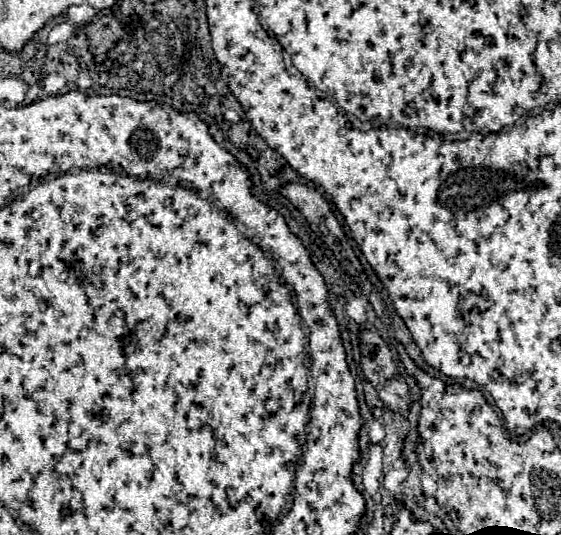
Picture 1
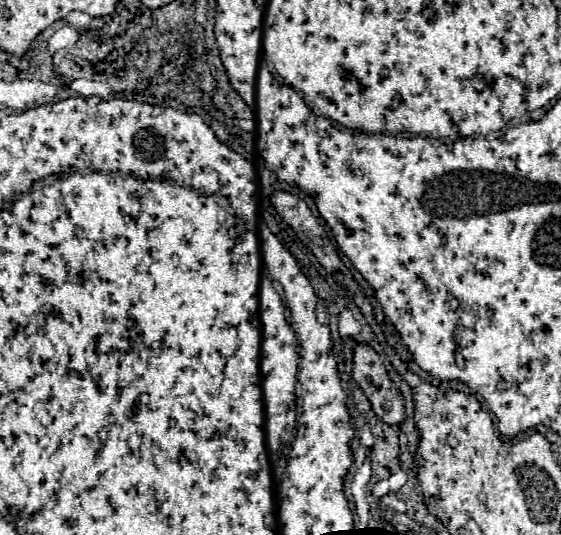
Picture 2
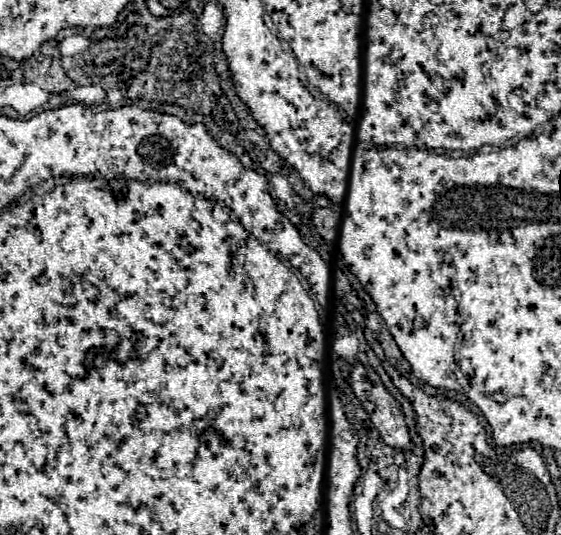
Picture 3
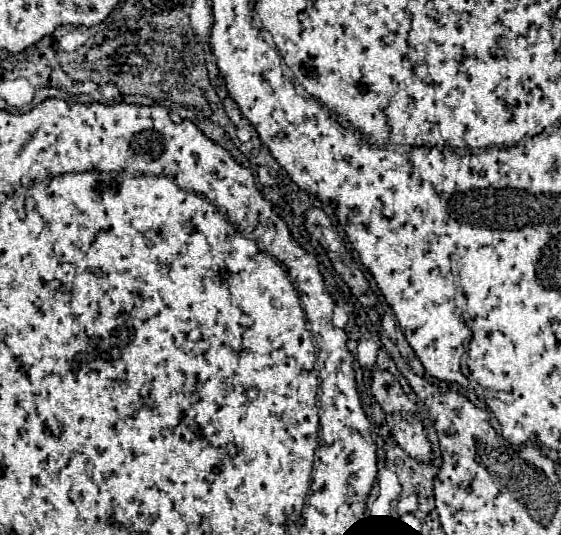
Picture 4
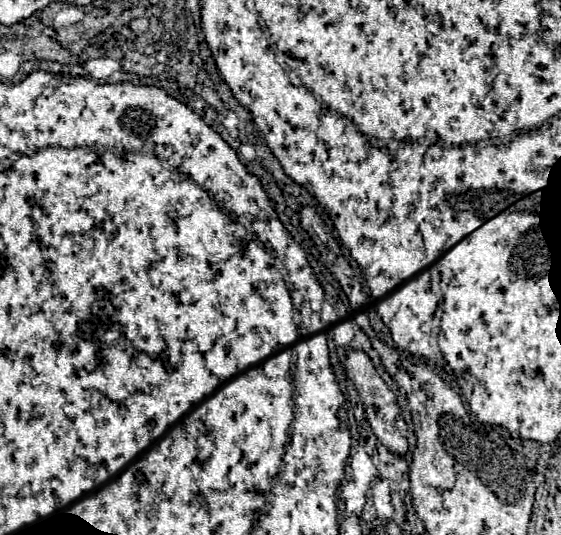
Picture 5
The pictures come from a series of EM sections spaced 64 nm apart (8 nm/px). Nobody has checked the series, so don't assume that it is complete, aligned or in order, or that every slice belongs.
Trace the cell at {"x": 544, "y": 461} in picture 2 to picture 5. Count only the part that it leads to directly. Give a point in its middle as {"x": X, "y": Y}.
{"x": 476, "y": 500}

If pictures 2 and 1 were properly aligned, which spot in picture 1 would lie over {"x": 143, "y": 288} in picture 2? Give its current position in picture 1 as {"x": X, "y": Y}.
{"x": 135, "y": 280}

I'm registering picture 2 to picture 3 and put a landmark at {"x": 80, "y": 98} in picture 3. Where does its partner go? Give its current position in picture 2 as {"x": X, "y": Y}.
{"x": 75, "y": 88}

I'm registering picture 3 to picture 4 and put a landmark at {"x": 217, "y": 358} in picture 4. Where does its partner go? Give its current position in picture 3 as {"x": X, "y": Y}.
{"x": 237, "y": 359}

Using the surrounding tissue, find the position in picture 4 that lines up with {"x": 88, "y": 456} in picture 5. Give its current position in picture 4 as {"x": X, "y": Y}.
{"x": 107, "y": 468}

